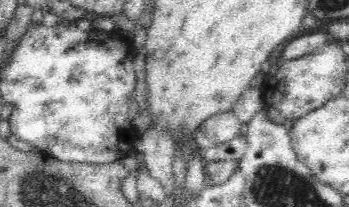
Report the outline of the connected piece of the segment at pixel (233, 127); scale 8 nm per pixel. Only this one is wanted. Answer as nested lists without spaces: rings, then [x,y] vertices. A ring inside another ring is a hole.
[[[231,109],[226,112],[216,113],[197,127],[194,133],[194,142],[203,151],[220,143],[227,143],[230,139],[237,137],[241,131],[242,121]]]

